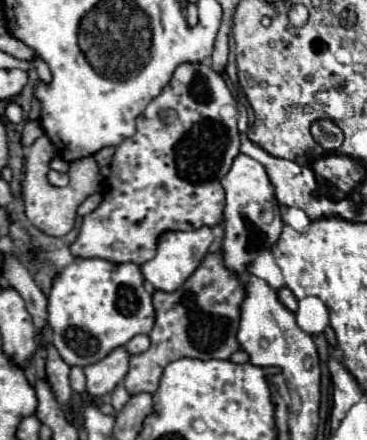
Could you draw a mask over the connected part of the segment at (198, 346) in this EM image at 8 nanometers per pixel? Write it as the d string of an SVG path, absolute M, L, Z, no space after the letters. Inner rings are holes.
M220 252L206 254L198 270L176 290L176 292L154 292L156 322L150 336L150 348L146 352L130 356L130 370L124 378L124 388L130 394L158 390L166 364L178 358L200 358L200 360L226 360L238 350L236 330L240 320L240 302L244 288L236 274L222 266Z

